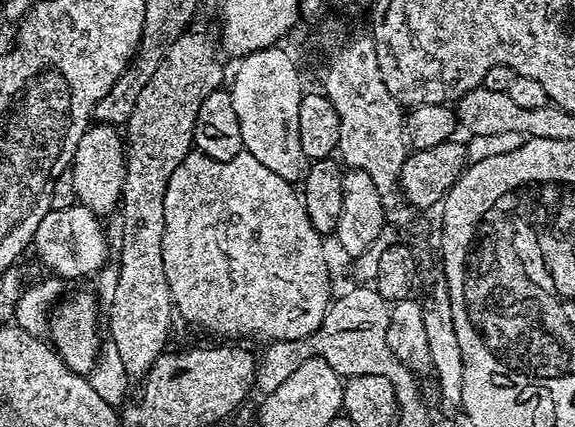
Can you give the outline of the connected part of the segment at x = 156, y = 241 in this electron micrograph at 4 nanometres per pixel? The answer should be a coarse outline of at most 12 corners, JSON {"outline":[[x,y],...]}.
{"outline":[[186,30],[125,124],[109,327],[128,376],[168,348],[165,192],[222,88]]}

